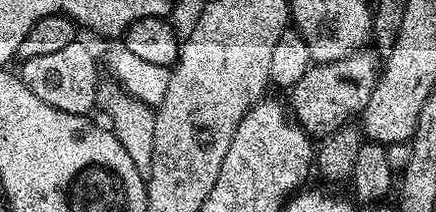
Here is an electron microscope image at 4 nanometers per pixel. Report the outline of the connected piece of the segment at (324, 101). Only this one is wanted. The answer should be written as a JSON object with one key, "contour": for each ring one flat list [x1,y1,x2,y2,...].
{"contour":[[360,51,329,63,312,63,290,89,289,109,299,126,312,138,322,139,362,114,379,82,380,62,374,52]]}

